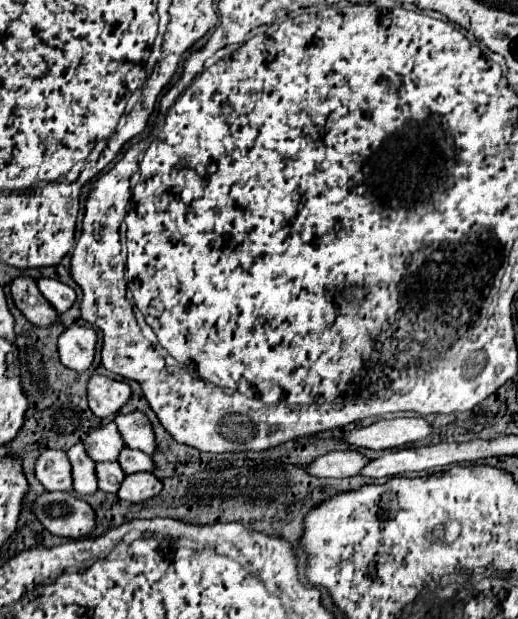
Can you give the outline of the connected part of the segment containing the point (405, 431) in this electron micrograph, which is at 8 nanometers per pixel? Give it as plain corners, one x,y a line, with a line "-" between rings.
395,418
395,420
379,420
367,428
349,430
341,436
341,440
355,448
387,450
423,440
431,434
431,430
433,428
423,418

